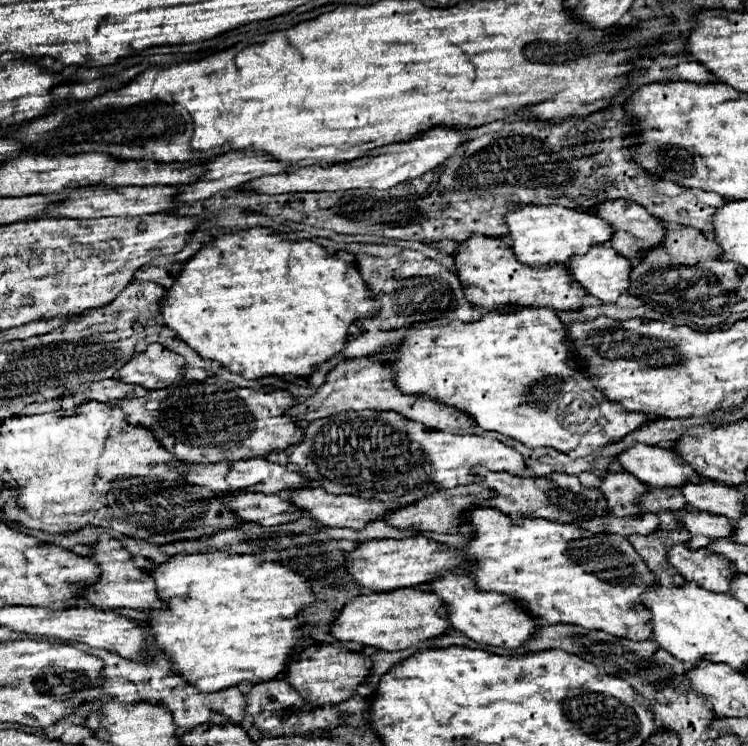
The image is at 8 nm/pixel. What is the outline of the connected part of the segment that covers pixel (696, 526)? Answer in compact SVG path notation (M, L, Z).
M686 511L686 529L692 531L688 549L702 549L716 539L732 537L732 521L722 515Z

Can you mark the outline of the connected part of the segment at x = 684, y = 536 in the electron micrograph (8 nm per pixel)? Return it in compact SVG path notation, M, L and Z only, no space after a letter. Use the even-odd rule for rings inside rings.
M660 529L646 537L632 535L630 543L642 555L642 559L648 563L648 567L656 573L660 585L680 585L682 587L686 583L686 579L680 573L676 573L674 567L670 567L666 553L668 553L668 547L688 543L688 539L690 539L690 535L686 529L676 529L676 531Z

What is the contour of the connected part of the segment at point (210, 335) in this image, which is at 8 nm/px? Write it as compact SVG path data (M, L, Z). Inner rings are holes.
M254 227L248 231L234 231L234 233L216 237L210 247L200 249L188 263L182 265L182 273L178 277L174 277L174 285L168 289L166 301L162 303L162 317L164 317L166 325L170 329L174 329L184 343L188 343L200 357L218 361L220 365L230 367L232 373L238 373L246 379L262 379L268 375L278 375L278 377L290 375L290 377L298 379L298 377L312 375L318 369L318 365L332 359L334 355L338 355L344 349L346 341L350 339L350 325L354 325L358 319L372 317L378 311L380 311L380 303L376 303L374 295L368 291L368 285L364 283L364 279L354 263L348 265L344 259L326 253L326 249L316 245L314 241L286 241L286 239L280 239L278 233L264 229L264 227Z

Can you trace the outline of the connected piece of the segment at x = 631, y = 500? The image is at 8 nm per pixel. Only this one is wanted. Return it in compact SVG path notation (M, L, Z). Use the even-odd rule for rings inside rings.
M608 473L602 479L600 491L604 493L608 507L612 511L612 515L616 517L634 517L640 515L640 507L638 507L638 497L644 495L644 491L648 491L648 487L644 483L640 483L640 479L636 479L632 473Z

